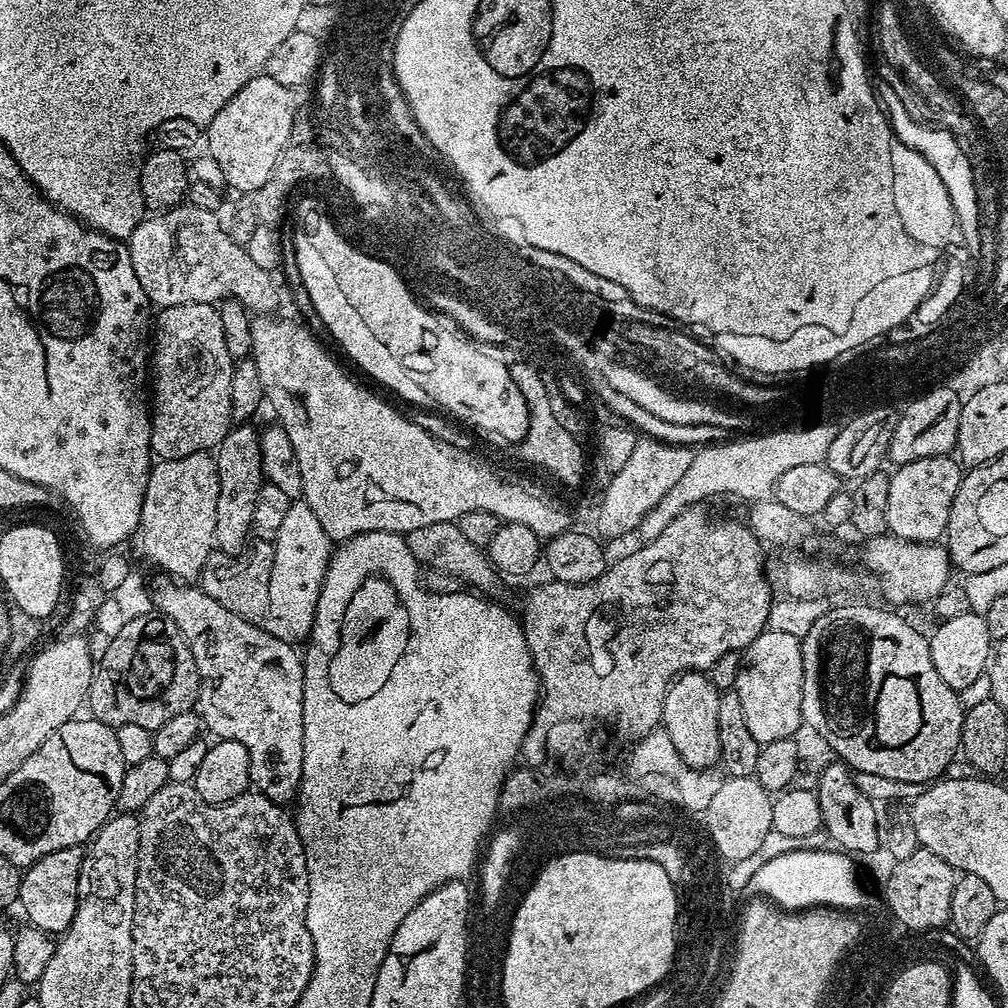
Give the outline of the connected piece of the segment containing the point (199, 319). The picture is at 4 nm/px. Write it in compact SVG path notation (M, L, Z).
M183 304L159 309L154 320L154 395L150 400L153 457L186 458L186 454L211 453L234 426L230 406L232 360L226 350L220 309L216 304Z

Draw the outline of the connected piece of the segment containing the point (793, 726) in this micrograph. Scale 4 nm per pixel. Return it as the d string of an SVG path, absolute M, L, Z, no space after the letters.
M764 631L743 653L734 691L742 702L746 726L758 743L793 739L802 728L802 650L801 637Z

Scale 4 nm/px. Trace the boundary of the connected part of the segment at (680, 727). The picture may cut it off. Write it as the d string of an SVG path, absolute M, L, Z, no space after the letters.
M681 672L668 687L664 699L662 728L673 740L686 767L708 770L720 759L718 746L718 702L721 689L704 672Z

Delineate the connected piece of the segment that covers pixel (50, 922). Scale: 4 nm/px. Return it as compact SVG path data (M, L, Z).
M67 848L54 850L38 862L27 865L20 878L19 907L24 907L24 916L29 925L49 934L67 932L78 906L78 878L82 870L85 849Z

